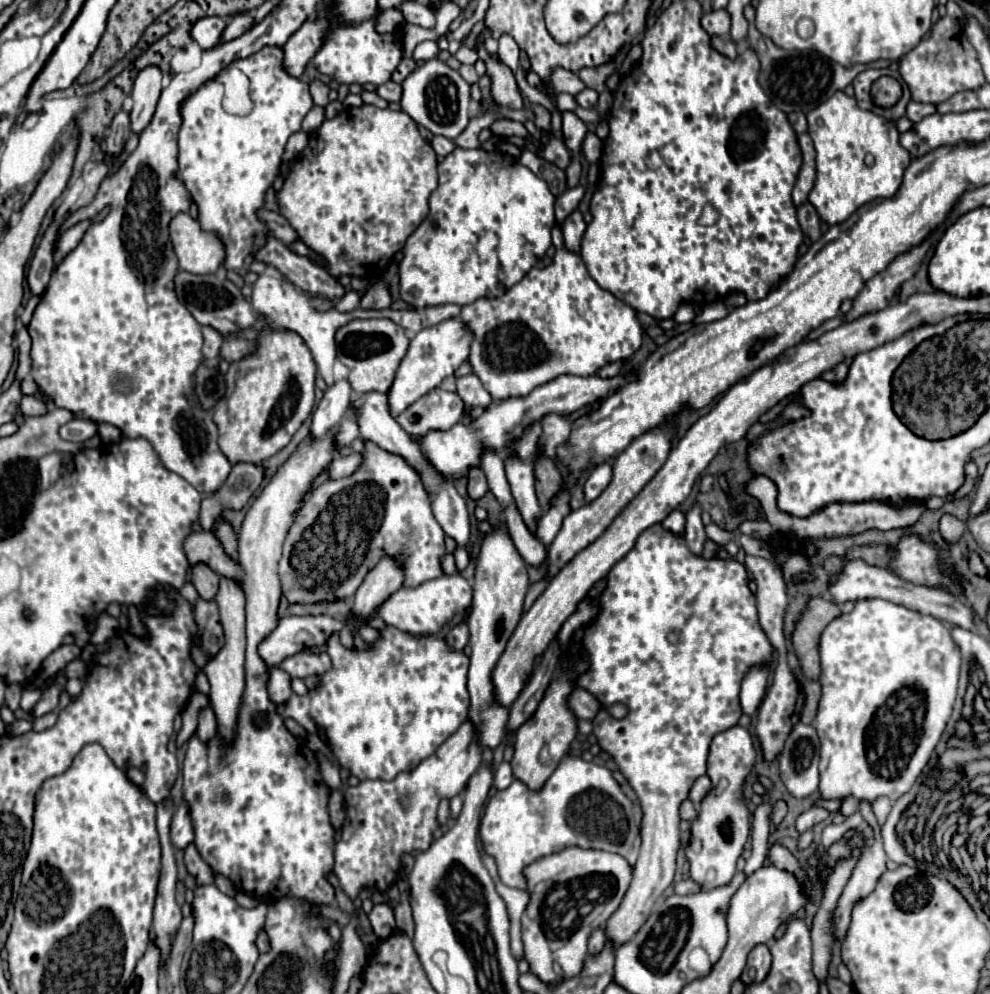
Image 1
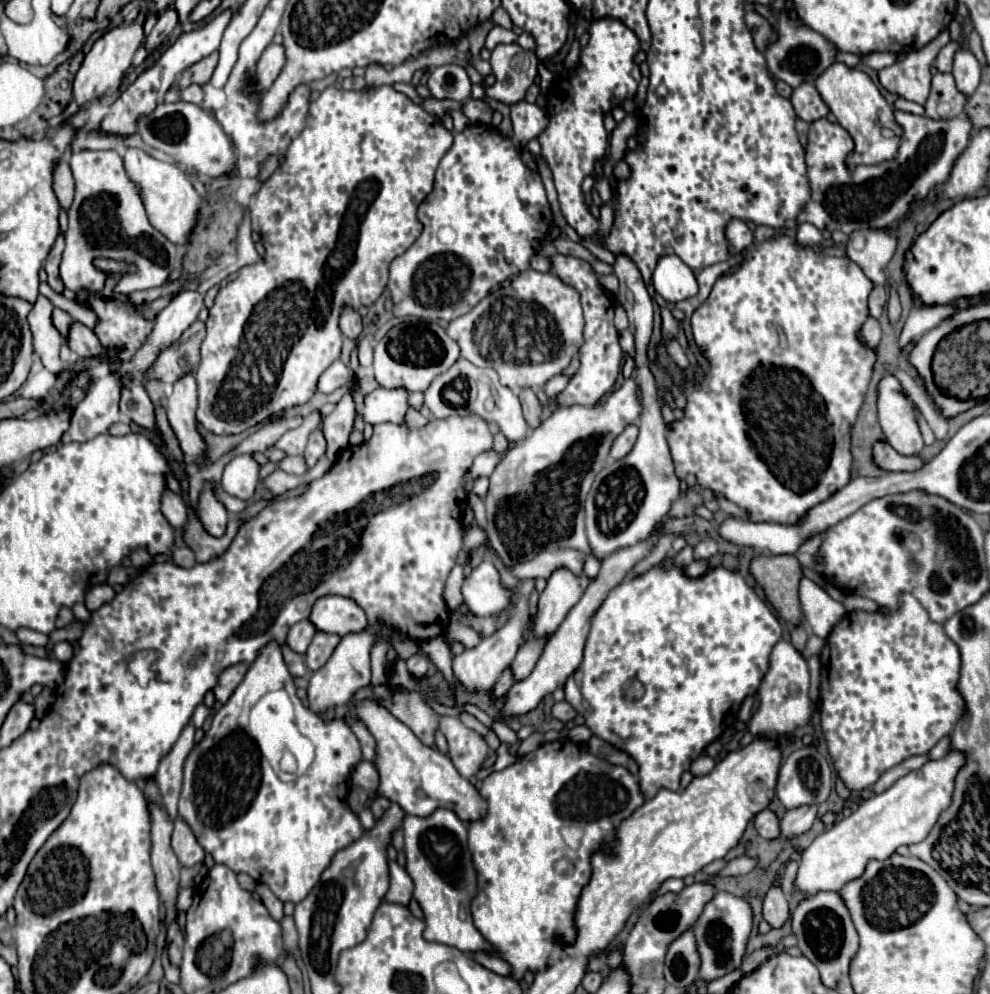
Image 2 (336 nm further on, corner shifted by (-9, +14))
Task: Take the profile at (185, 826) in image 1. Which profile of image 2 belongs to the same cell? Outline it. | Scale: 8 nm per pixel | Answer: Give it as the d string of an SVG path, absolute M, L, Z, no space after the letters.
M175 819L175 829L173 829L173 837L171 837L171 847L179 859L179 863L183 867L193 867L197 863L203 861L205 851L203 847L197 843L191 827L183 821L183 819Z

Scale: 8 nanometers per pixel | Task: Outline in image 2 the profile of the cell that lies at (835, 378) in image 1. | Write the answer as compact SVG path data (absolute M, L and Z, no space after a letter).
M887 375L879 383L879 423L887 443L901 455L919 455L923 437L917 425L917 407L903 393L895 375Z

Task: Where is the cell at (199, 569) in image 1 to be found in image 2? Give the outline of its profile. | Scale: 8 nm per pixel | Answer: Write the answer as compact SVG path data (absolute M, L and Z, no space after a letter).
M213 481L203 483L203 489L201 489L199 501L197 501L197 509L199 509L199 519L201 519L203 527L207 529L207 533L211 533L213 537L221 537L227 529L227 509L215 497L213 489L215 489Z

